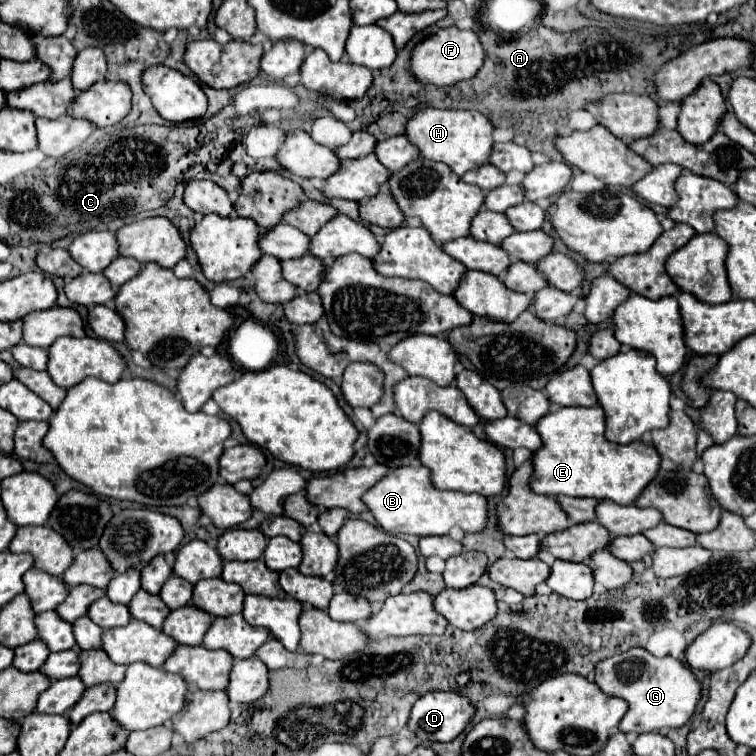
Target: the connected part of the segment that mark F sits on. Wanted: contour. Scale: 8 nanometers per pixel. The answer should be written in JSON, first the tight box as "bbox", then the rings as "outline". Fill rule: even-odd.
{"bbox":[409,28,483,86],"outline":[[[441,28],[437,34],[425,38],[421,44],[413,48],[409,70],[421,84],[433,86],[451,86],[461,80],[473,78],[483,64],[483,48],[479,36],[473,30],[459,30],[459,28]]]}

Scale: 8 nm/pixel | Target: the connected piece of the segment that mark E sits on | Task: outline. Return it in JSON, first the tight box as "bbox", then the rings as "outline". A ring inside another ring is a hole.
{"bbox":[531,406,661,504],"outline":[[[601,406],[555,408],[535,428],[543,438],[543,448],[533,454],[535,474],[531,478],[531,490],[535,494],[589,496],[617,504],[635,504],[661,468],[661,456],[651,444],[643,440],[615,444],[605,438],[605,412]]]}

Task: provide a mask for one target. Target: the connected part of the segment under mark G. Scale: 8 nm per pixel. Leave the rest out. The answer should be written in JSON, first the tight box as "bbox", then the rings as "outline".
{"bbox":[593,648,701,734],"outline":[[[631,648],[623,654],[597,662],[593,682],[601,688],[601,692],[623,698],[629,704],[629,710],[619,724],[619,730],[625,734],[653,732],[657,728],[679,728],[691,718],[701,696],[701,684],[679,660],[671,656],[655,658],[643,648]]]}

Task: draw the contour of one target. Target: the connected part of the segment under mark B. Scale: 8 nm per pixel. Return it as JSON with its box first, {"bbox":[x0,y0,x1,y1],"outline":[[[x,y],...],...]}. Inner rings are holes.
{"bbox":[363,466,489,536],"outline":[[[405,466],[393,474],[387,474],[387,478],[379,480],[365,496],[363,502],[373,512],[375,520],[381,524],[381,528],[389,534],[415,534],[415,536],[443,536],[449,534],[453,526],[459,526],[463,532],[483,532],[489,520],[487,512],[487,498],[481,494],[461,494],[451,490],[439,490],[431,482],[431,472],[425,470],[425,466]]]}

